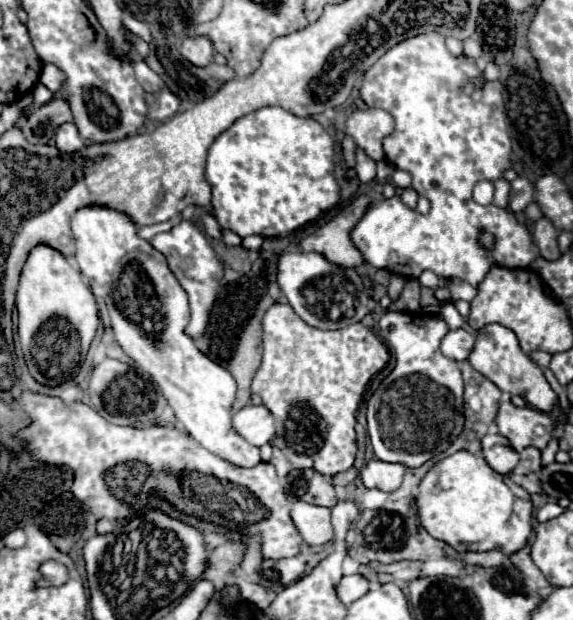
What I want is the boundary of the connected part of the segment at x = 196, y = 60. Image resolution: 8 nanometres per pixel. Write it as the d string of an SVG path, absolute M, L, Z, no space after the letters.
M186 37L182 41L180 51L190 63L194 63L198 67L204 67L206 63L210 63L212 55L214 55L212 53L212 43L206 37Z

